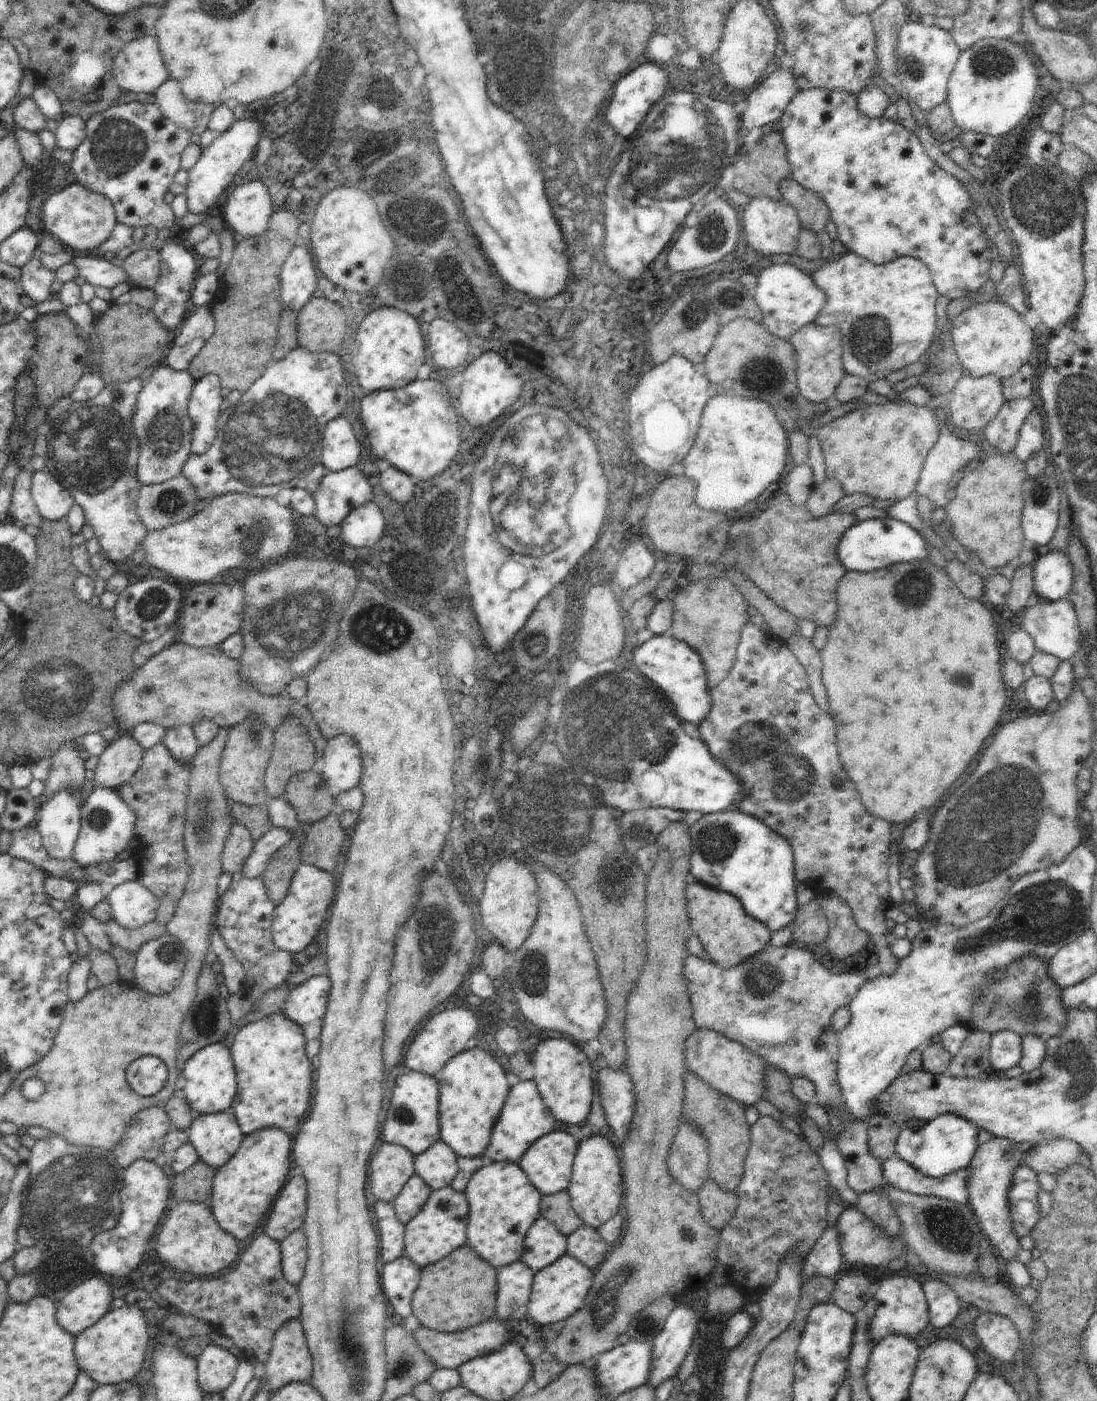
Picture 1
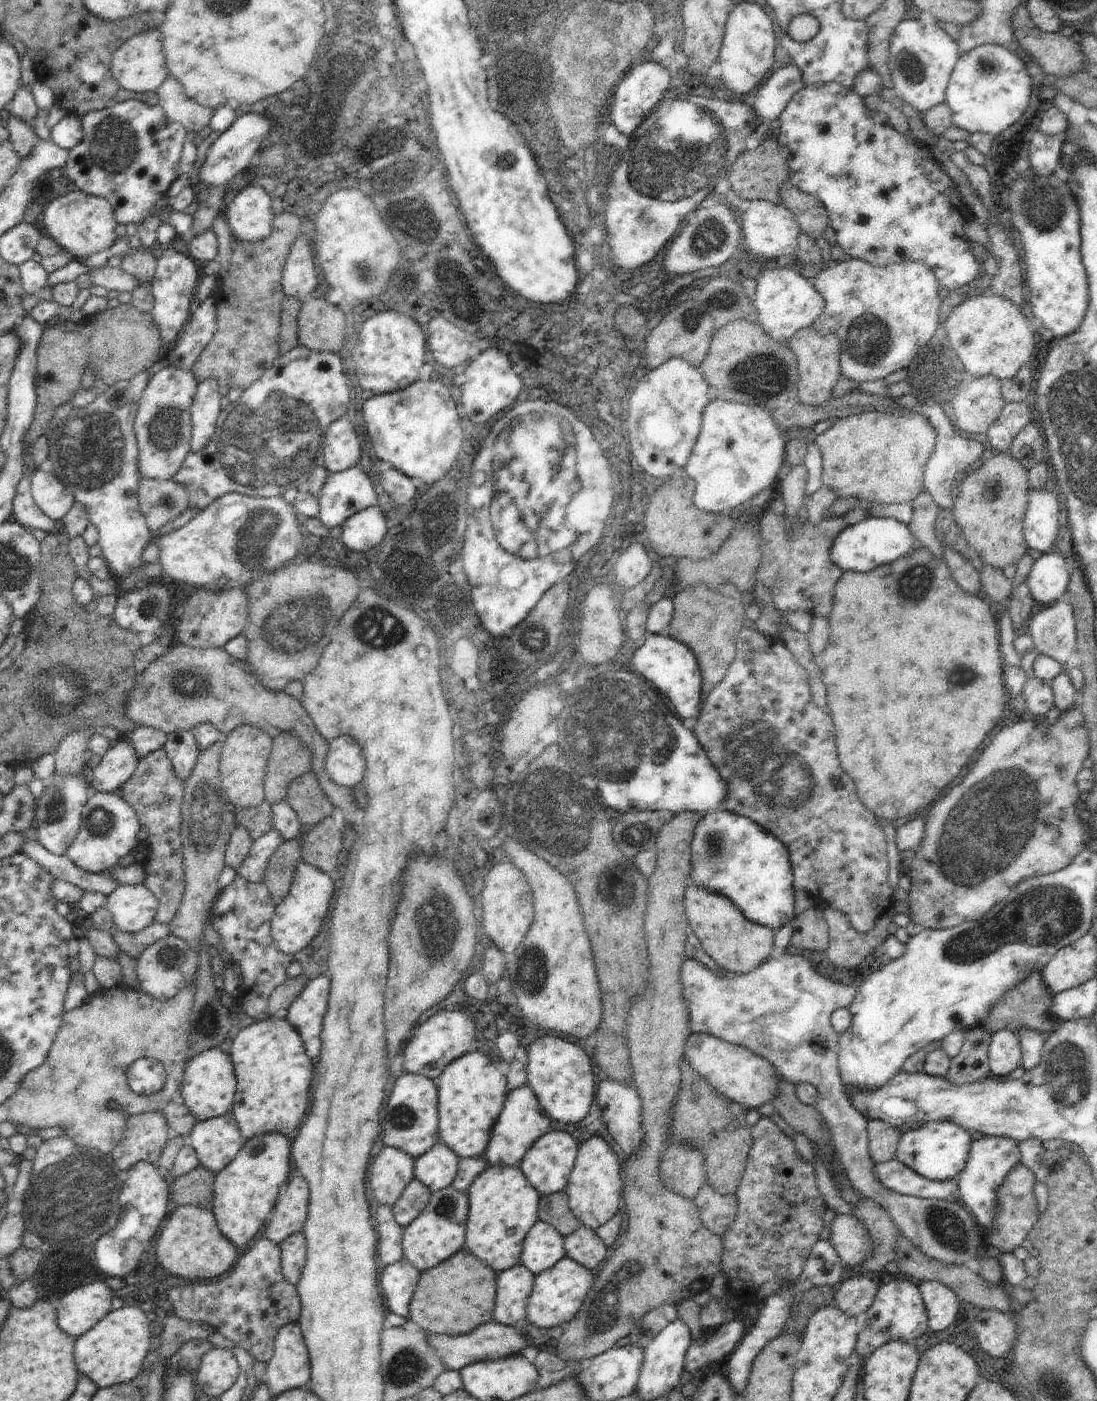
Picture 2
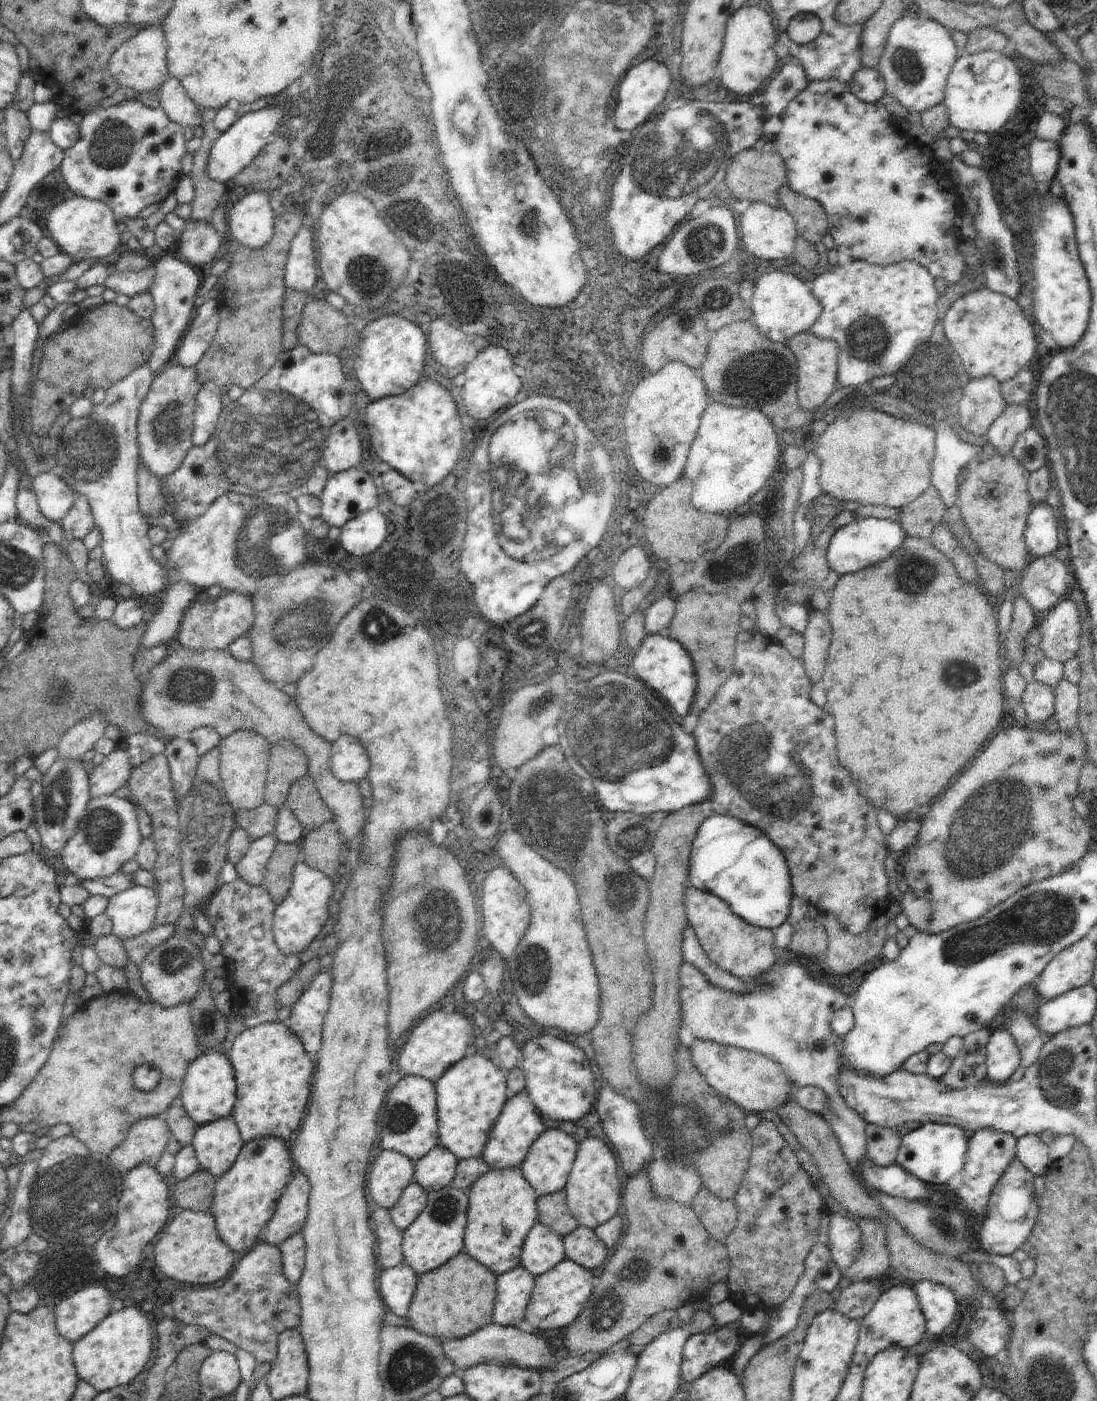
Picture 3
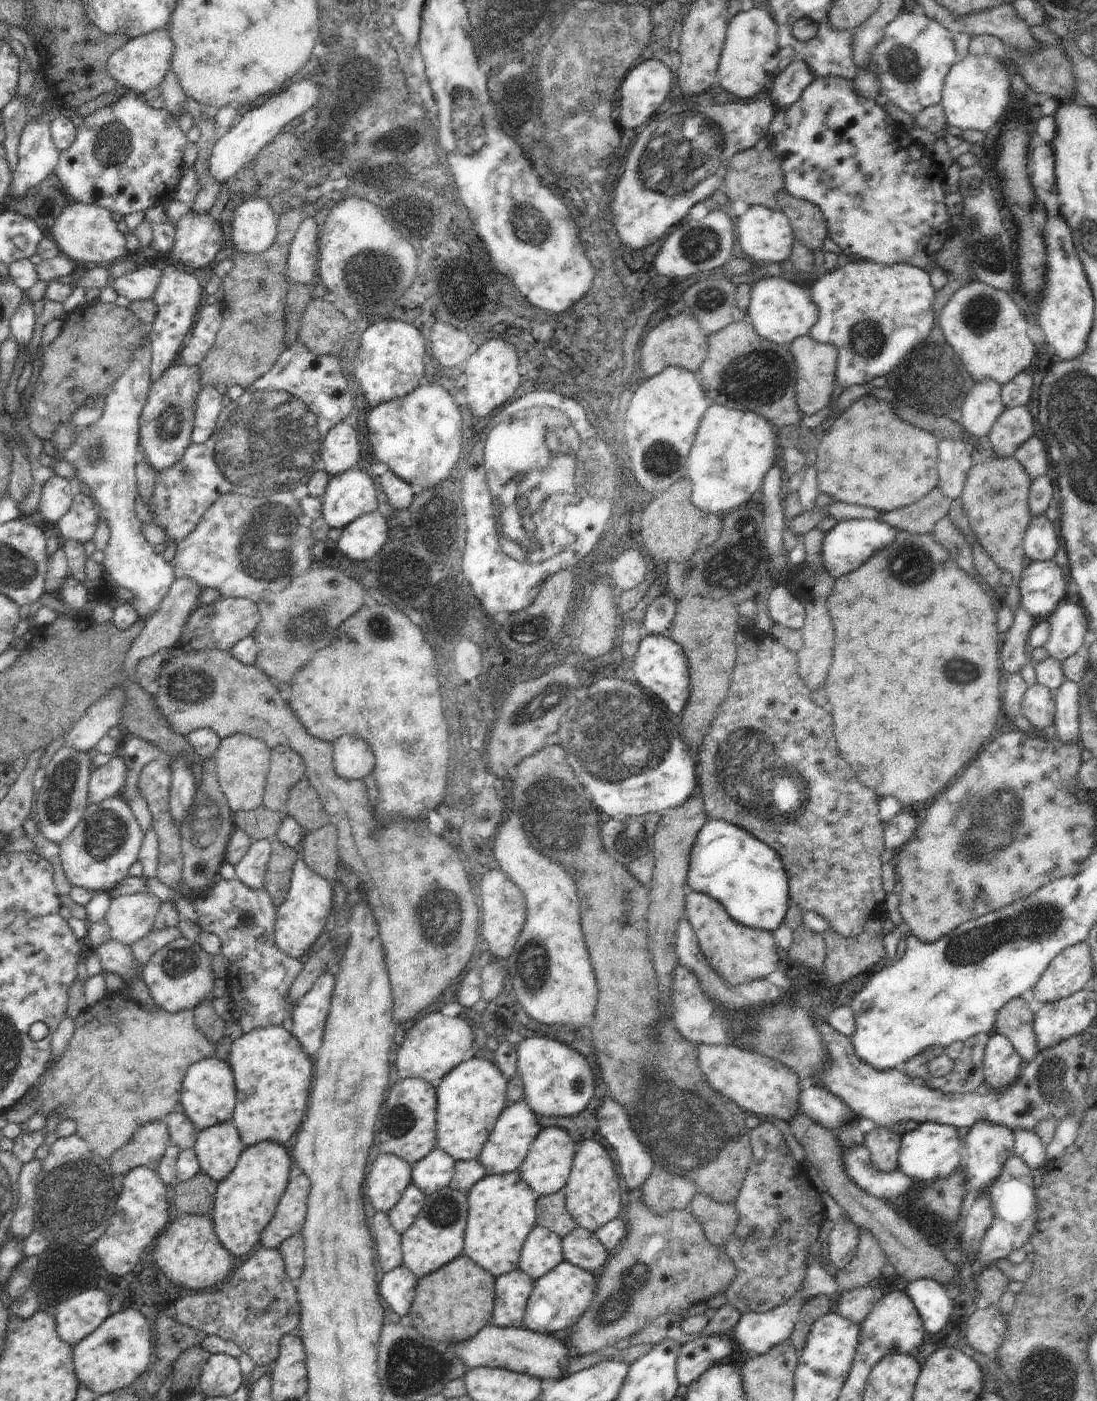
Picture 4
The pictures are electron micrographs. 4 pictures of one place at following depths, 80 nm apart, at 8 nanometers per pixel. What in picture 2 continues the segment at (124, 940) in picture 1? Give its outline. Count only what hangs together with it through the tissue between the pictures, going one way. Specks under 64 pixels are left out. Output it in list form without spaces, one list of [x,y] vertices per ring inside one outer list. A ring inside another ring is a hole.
[[[156,922],[137,933],[120,933],[114,930],[112,932],[114,940],[121,950],[136,960],[149,946],[172,934],[167,924]]]

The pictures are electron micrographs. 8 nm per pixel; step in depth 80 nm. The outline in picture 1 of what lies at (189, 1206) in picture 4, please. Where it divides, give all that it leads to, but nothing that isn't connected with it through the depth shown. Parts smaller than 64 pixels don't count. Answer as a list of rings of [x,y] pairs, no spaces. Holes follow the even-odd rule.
[[[199,1159],[194,1166],[177,1174],[170,1180],[171,1192],[174,1193],[174,1196],[168,1202],[168,1208],[176,1206],[176,1204],[179,1205],[184,1201],[204,1203],[210,1207],[213,1178],[216,1171],[202,1159]]]

